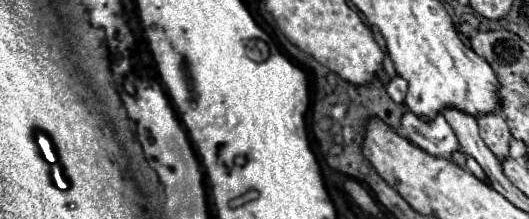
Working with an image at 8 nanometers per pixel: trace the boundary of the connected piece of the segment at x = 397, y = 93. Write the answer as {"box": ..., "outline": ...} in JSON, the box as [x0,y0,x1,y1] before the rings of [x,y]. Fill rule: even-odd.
{"box":[386,77,408,103],"outline":[[[394,77],[390,83],[386,83],[386,91],[396,103],[404,103],[404,97],[406,97],[406,91],[408,91],[408,83],[402,77]]]}

